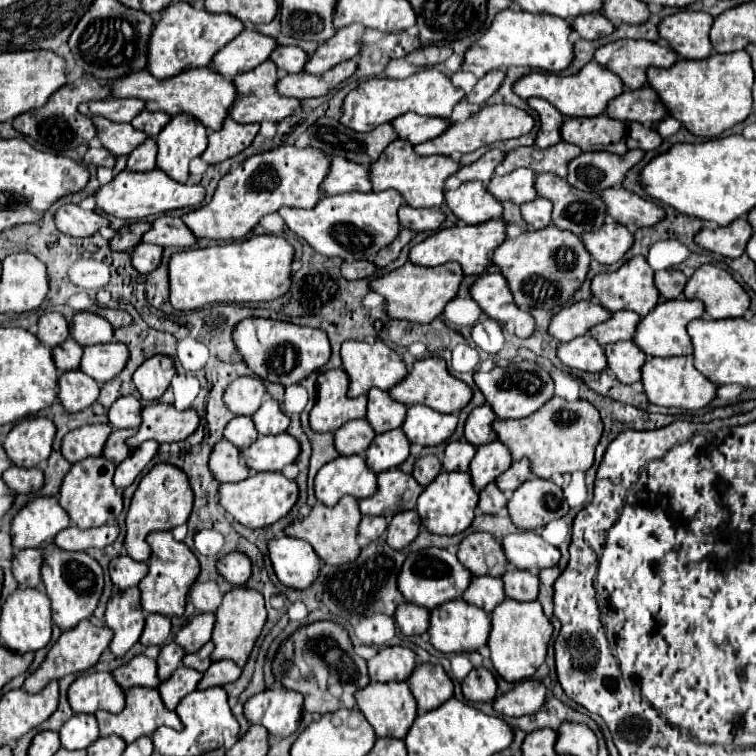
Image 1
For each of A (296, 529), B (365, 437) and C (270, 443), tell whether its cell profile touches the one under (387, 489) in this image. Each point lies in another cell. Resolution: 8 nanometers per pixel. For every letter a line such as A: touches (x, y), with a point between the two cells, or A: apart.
A: touches (359, 508)
B: apart
C: apart

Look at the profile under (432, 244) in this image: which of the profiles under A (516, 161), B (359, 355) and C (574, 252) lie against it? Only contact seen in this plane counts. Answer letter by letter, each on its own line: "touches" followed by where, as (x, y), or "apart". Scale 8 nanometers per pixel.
A: apart
B: apart
C: touches (494, 250)

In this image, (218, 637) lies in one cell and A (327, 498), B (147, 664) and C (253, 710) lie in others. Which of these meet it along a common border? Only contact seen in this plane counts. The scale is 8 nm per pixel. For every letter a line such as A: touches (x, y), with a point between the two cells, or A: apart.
A: apart
B: apart
C: apart

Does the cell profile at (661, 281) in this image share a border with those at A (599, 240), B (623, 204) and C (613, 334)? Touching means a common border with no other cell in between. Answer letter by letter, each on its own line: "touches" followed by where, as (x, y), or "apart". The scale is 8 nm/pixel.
A: apart
B: apart
C: apart

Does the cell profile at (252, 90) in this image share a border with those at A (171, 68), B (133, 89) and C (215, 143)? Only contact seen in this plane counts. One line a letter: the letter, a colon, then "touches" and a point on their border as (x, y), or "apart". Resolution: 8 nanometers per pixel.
A: apart
B: touches (234, 98)
C: touches (242, 122)

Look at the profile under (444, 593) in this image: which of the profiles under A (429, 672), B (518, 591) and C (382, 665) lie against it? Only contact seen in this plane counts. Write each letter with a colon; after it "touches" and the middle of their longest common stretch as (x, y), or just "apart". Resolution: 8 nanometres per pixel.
A: apart
B: apart
C: apart

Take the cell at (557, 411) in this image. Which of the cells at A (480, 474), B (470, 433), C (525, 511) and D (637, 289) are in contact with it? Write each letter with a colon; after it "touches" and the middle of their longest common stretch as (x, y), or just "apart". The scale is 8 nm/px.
A: touches (507, 448)
B: touches (494, 430)
C: touches (541, 477)
D: apart

